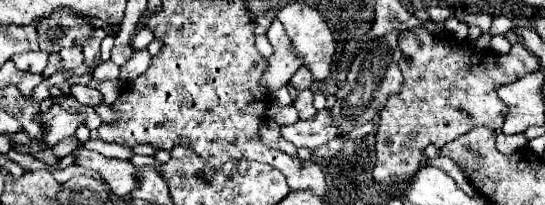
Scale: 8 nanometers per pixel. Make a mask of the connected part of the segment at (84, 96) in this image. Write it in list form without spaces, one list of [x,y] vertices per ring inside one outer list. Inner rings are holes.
[[[73,86],[71,88],[71,94],[83,106],[95,108],[95,106],[103,104],[103,94],[97,88],[91,88],[91,86]]]

